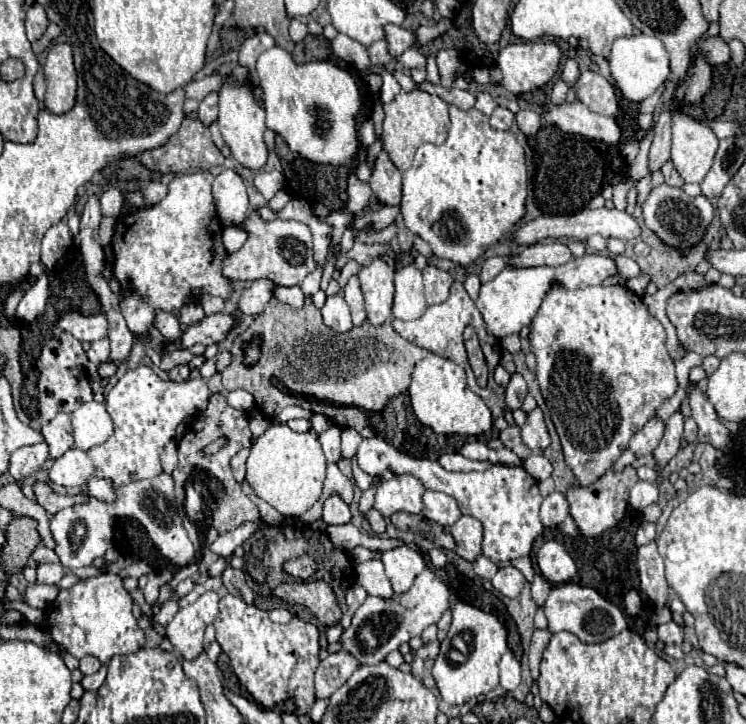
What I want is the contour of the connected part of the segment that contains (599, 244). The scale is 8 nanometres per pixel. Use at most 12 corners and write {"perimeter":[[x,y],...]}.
{"perimeter":[[592,236],[586,240],[588,248],[606,254],[608,238]]}

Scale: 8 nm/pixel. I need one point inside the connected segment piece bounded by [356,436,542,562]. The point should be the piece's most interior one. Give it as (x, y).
(505, 499)

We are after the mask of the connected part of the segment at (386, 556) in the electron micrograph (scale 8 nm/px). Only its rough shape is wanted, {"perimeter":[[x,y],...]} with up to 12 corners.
{"perimeter":[[406,546],[384,552],[386,576],[396,594],[408,592],[428,568]]}

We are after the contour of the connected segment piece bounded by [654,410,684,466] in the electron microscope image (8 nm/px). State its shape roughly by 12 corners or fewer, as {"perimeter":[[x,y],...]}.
{"perimeter":[[676,410],[666,420],[664,436],[654,450],[658,466],[676,456],[682,444],[684,416]]}

